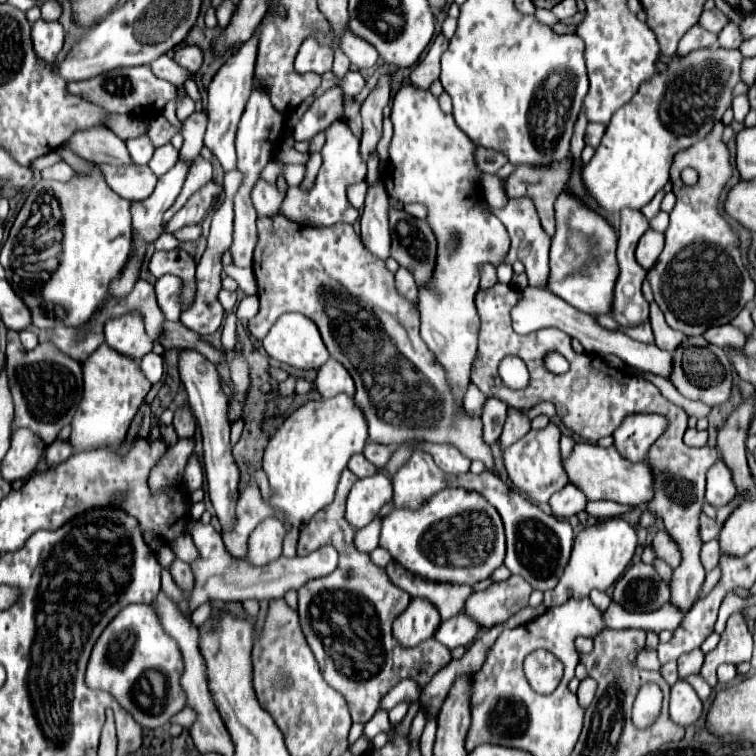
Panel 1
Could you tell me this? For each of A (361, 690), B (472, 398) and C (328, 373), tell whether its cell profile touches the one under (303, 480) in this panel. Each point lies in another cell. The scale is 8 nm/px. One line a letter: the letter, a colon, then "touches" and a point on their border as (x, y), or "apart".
A: touches (327, 504)
B: apart
C: touches (335, 394)

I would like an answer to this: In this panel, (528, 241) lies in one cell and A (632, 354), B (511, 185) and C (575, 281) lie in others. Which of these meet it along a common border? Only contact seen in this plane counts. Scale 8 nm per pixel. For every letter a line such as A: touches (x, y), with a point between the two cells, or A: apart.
A: touches (537, 286)
B: touches (536, 212)
C: touches (548, 262)

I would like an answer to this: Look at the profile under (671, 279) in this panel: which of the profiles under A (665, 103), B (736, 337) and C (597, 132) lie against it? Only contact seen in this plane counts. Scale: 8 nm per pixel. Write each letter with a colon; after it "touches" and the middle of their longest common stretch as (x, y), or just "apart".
A: touches (690, 146)
B: touches (714, 326)
C: apart

